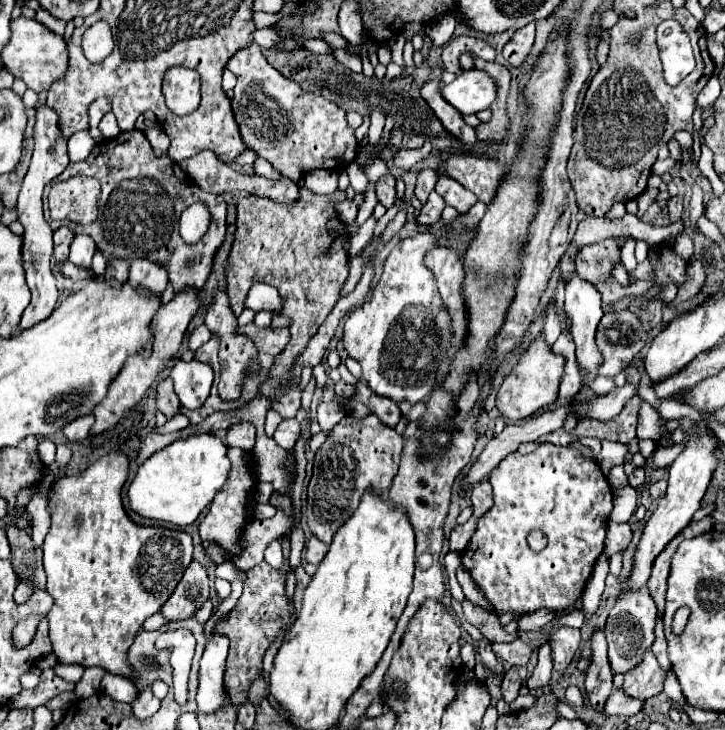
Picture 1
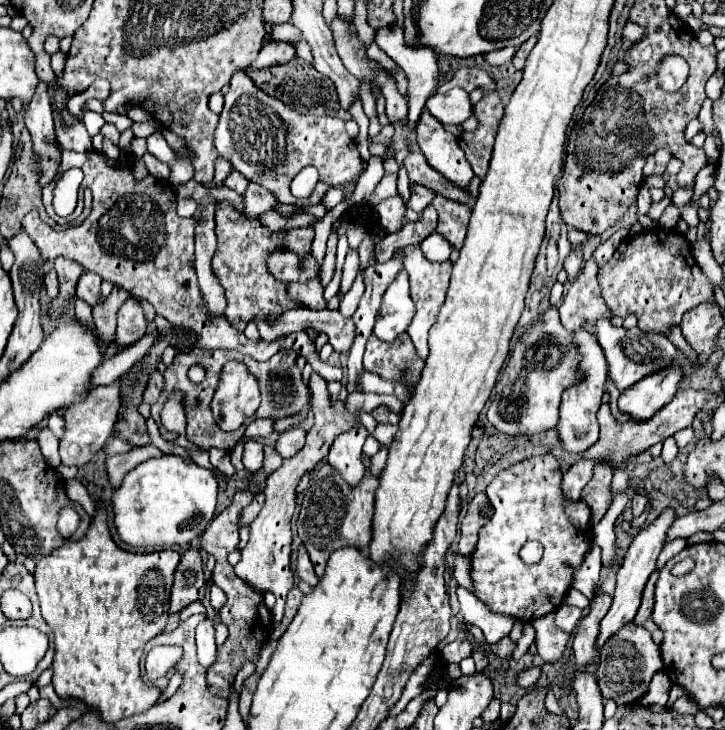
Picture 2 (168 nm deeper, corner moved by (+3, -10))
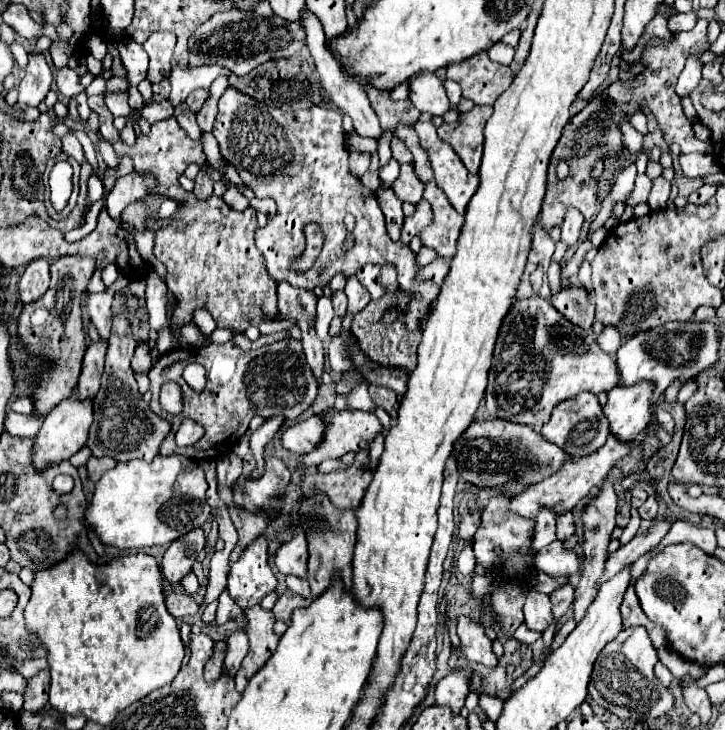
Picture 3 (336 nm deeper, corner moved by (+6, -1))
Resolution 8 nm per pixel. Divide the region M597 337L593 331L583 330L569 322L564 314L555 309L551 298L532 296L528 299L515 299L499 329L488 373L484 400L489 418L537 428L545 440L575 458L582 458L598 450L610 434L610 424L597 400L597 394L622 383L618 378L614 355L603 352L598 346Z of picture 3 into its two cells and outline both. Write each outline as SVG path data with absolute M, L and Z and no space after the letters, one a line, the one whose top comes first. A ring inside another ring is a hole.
M532 296L528 299L515 299L513 307L505 316L499 329L499 337L488 373L488 386L484 400L489 418L539 429L542 424L550 420L555 406L565 399L575 398L583 391L599 394L601 391L609 391L617 385L622 385L621 379L618 378L614 355L603 352L598 346L597 337L598 335L593 331L583 330L580 326L569 322L564 314L555 309L551 298Z
M583 391L575 398L565 399L564 402L557 404L550 416L550 420L539 428L540 434L545 440L561 447L561 450L566 454L575 458L582 458L592 454L593 451L598 450L605 444L610 434L609 420L605 417L597 397L597 394L592 393L592 391Z

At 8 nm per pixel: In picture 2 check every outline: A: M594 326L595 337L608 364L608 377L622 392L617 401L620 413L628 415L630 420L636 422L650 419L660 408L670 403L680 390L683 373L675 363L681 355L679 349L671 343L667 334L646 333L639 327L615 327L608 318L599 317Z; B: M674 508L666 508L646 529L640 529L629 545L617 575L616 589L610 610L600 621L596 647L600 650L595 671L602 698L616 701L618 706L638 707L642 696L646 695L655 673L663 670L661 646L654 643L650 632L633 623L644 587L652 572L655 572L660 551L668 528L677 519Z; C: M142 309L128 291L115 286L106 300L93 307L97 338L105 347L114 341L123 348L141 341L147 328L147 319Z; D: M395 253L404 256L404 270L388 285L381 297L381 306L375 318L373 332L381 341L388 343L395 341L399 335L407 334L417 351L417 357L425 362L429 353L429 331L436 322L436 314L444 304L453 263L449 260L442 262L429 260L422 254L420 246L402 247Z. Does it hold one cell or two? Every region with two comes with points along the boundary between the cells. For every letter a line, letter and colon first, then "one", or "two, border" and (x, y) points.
A: two, border (675, 363), (667, 368), (644, 376), (621, 391)
B: two, border (632, 621), (630, 620), (625, 623), (601, 646), (600, 650)
C: two, border (130, 295), (117, 310), (115, 340)
D: two, border (404, 269), (408, 275), (410, 297), (415, 308), (405, 333)

